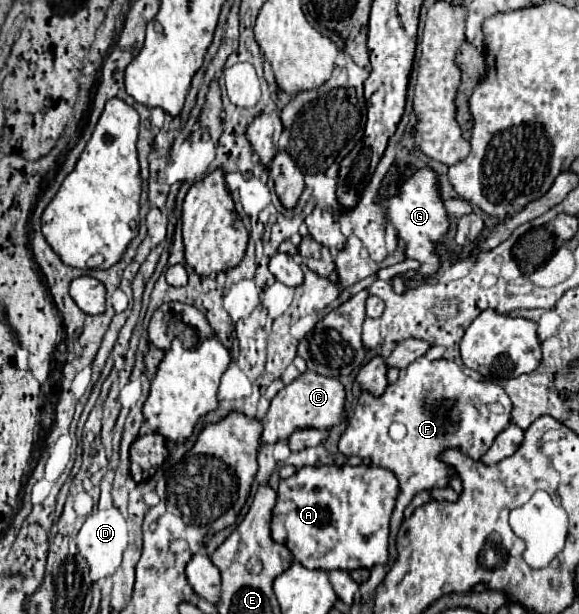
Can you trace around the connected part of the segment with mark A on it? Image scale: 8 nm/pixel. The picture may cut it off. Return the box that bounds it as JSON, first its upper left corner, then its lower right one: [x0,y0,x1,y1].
[271,465,397,571]

